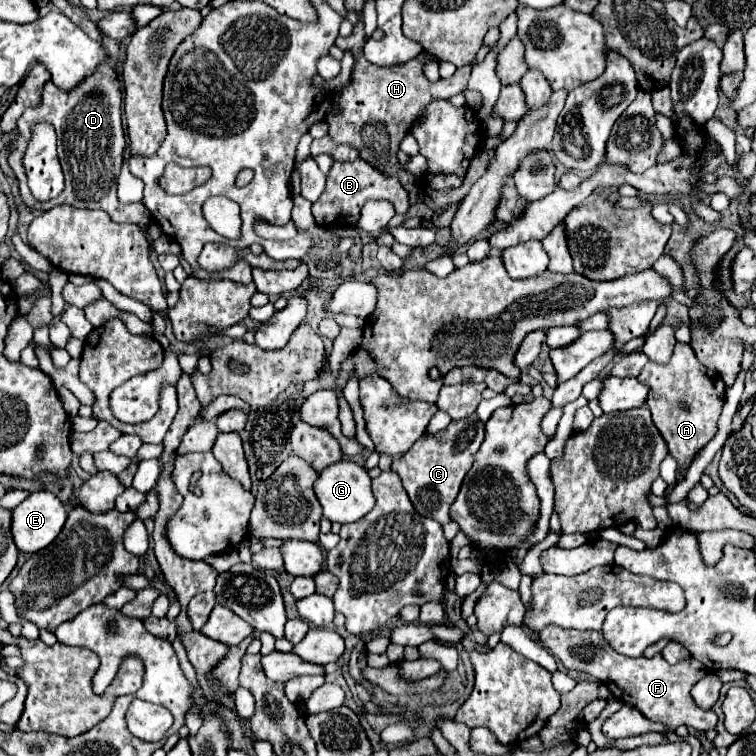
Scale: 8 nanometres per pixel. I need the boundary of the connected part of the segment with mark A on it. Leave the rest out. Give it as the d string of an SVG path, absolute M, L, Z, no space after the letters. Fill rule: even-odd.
M683 342L675 344L673 356L667 364L649 362L637 378L641 384L649 386L647 406L653 414L655 426L669 446L669 454L677 460L679 466L687 466L691 458L717 434L717 420L721 416L725 396L723 380L719 378L719 374L713 374L703 364L699 364L693 348ZM675 392L681 392L679 404L675 404ZM681 404L687 404L689 408L685 410L681 408Z

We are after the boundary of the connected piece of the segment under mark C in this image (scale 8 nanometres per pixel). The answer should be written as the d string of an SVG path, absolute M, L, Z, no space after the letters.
M475 414L451 422L445 430L435 436L419 438L409 452L393 460L391 468L401 476L403 488L407 490L415 510L427 518L437 520L439 524L449 522L449 508L459 494L459 486L469 472L475 452L479 450L485 436L485 424L477 420Z

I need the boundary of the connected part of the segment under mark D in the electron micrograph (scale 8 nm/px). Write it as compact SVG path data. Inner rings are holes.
M107 56L101 60L91 76L71 90L59 90L49 80L43 88L43 104L39 108L27 108L17 121L17 136L7 146L7 162L17 176L19 192L23 202L35 210L51 210L59 204L69 204L75 208L99 208L105 210L113 222L133 222L147 224L149 212L143 204L121 204L117 200L117 178L123 164L125 136L121 128L121 82L117 78L115 66ZM35 120L45 120L57 130L57 154L65 174L65 190L55 200L35 202L27 190L25 169L22 158L29 141L29 128Z

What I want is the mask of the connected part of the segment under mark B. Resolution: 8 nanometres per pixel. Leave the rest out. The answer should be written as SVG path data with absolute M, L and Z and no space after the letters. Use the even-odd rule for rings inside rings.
M355 160L355 162L347 162L347 164L339 164L333 162L333 168L327 174L327 186L325 192L321 194L321 198L313 204L313 216L315 222L319 226L327 226L327 224L339 224L339 226L355 226L359 222L361 216L361 208L369 202L369 200L387 200L395 206L397 214L405 214L409 210L409 202L407 202L407 190L399 184L399 180L391 180L383 174L379 174L379 170L371 168L365 160Z

